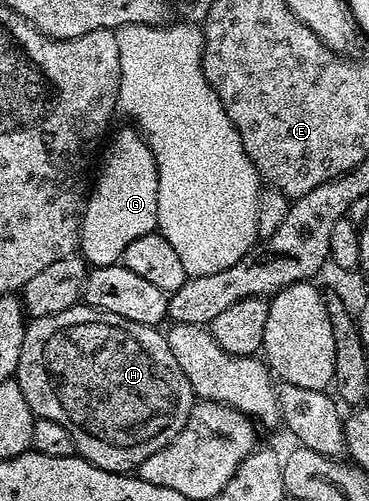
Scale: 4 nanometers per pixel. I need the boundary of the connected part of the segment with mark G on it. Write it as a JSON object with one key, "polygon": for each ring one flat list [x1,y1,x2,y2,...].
{"polygon":[[135,127,120,129,111,134,103,150,104,162,100,174,90,185,84,218,80,224,80,247,89,266,115,265,123,258,126,247,142,235,158,229,158,167,146,138]]}

